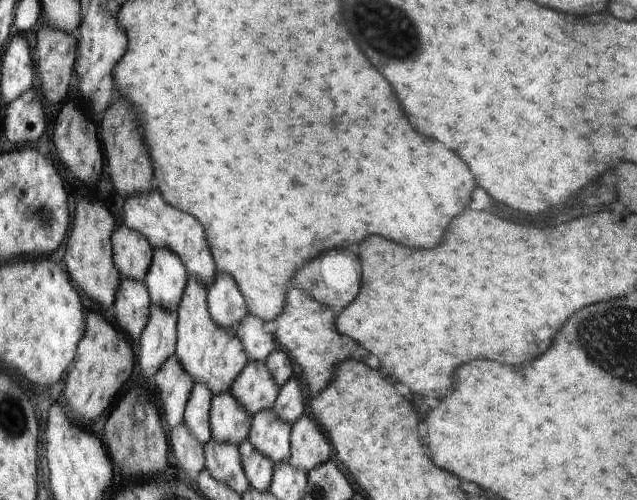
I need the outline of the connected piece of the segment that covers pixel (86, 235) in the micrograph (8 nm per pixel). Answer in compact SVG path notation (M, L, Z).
M79 199L77 211L69 241L67 241L67 253L65 263L69 273L72 273L73 281L81 286L87 295L97 301L101 307L111 307L115 304L116 293L120 288L121 273L114 261L111 233L115 231L115 219L105 204L89 199Z

